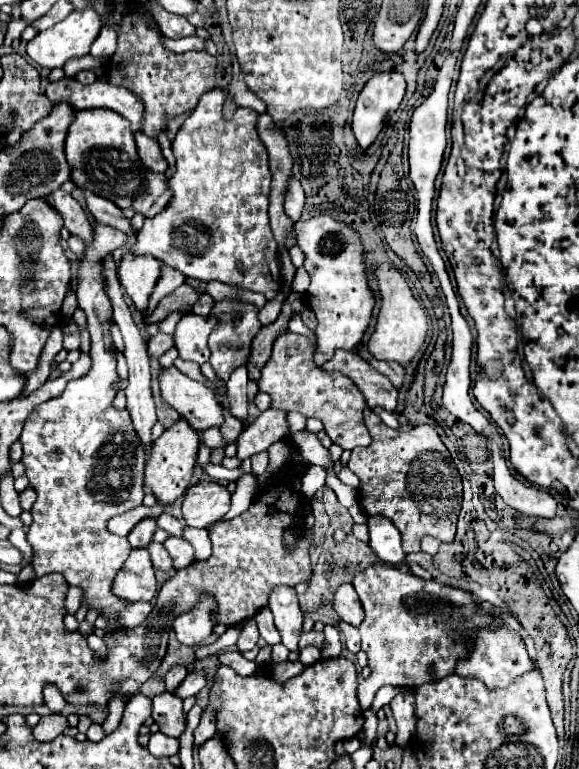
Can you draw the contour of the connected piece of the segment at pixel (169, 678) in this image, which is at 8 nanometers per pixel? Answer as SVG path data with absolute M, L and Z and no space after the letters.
M174 665L174 667L170 667L168 669L168 673L166 673L166 677L164 677L164 681L166 681L166 691L174 691L176 689L176 685L180 685L180 681L186 677L186 667L184 665Z

